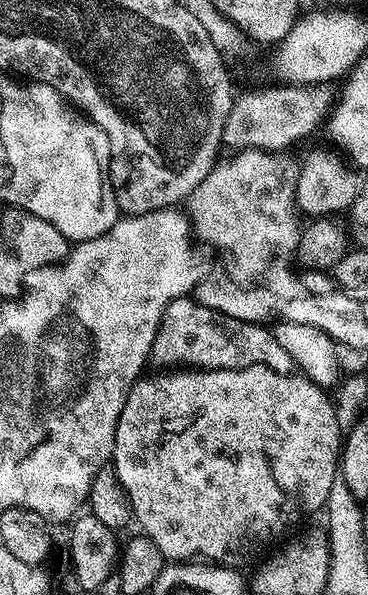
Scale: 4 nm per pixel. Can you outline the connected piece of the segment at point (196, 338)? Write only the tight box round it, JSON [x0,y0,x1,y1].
[150,297,294,372]

